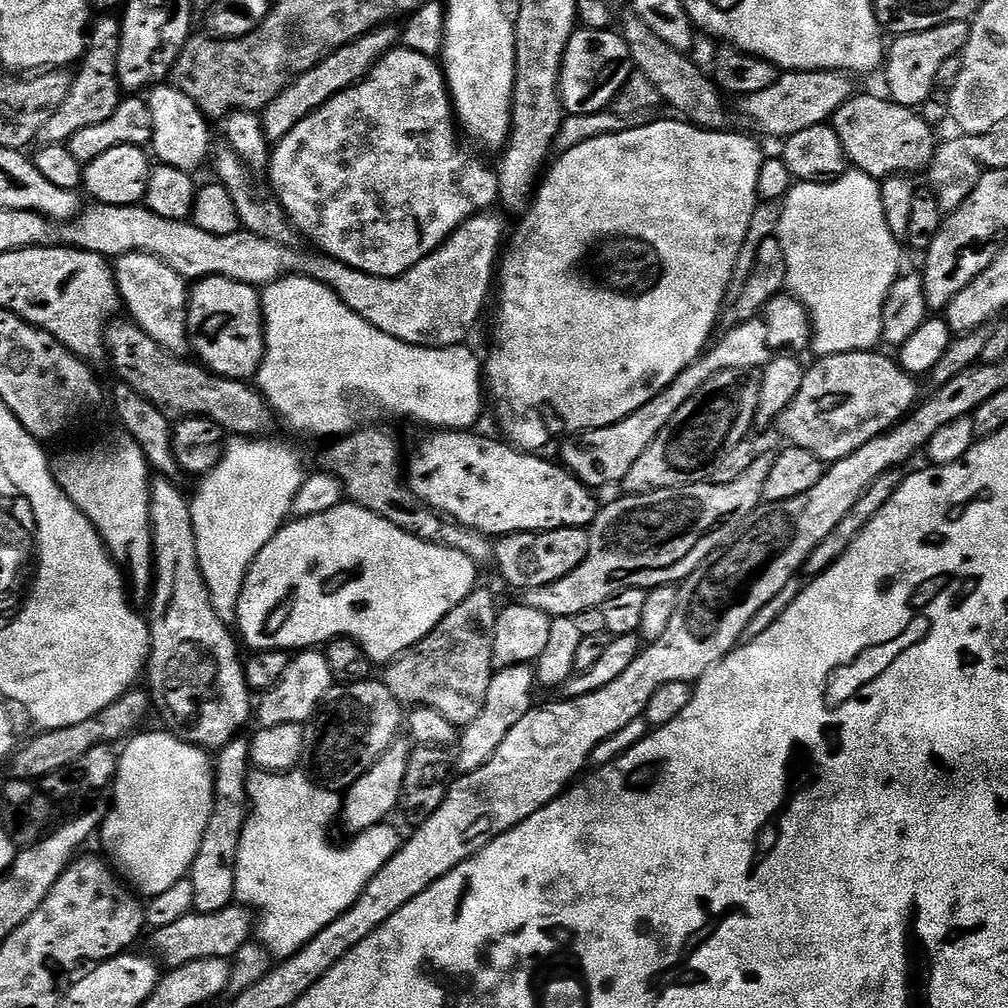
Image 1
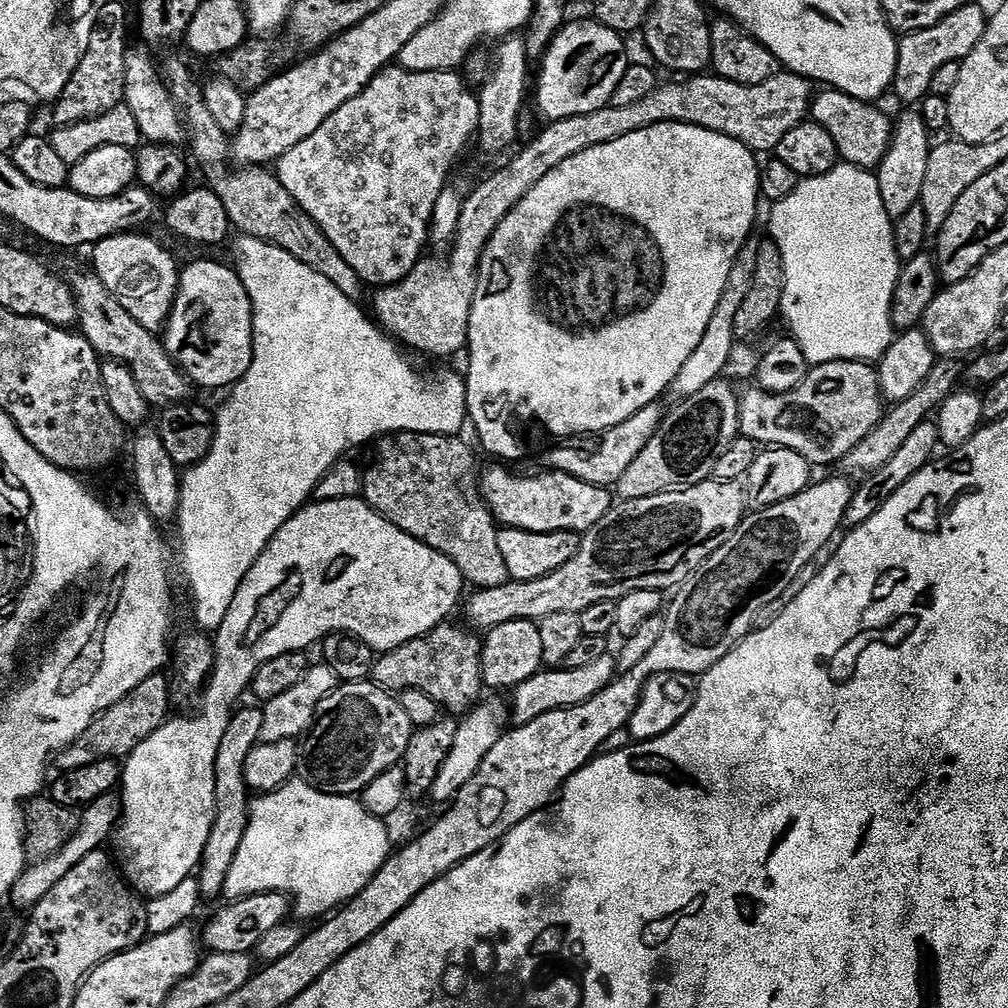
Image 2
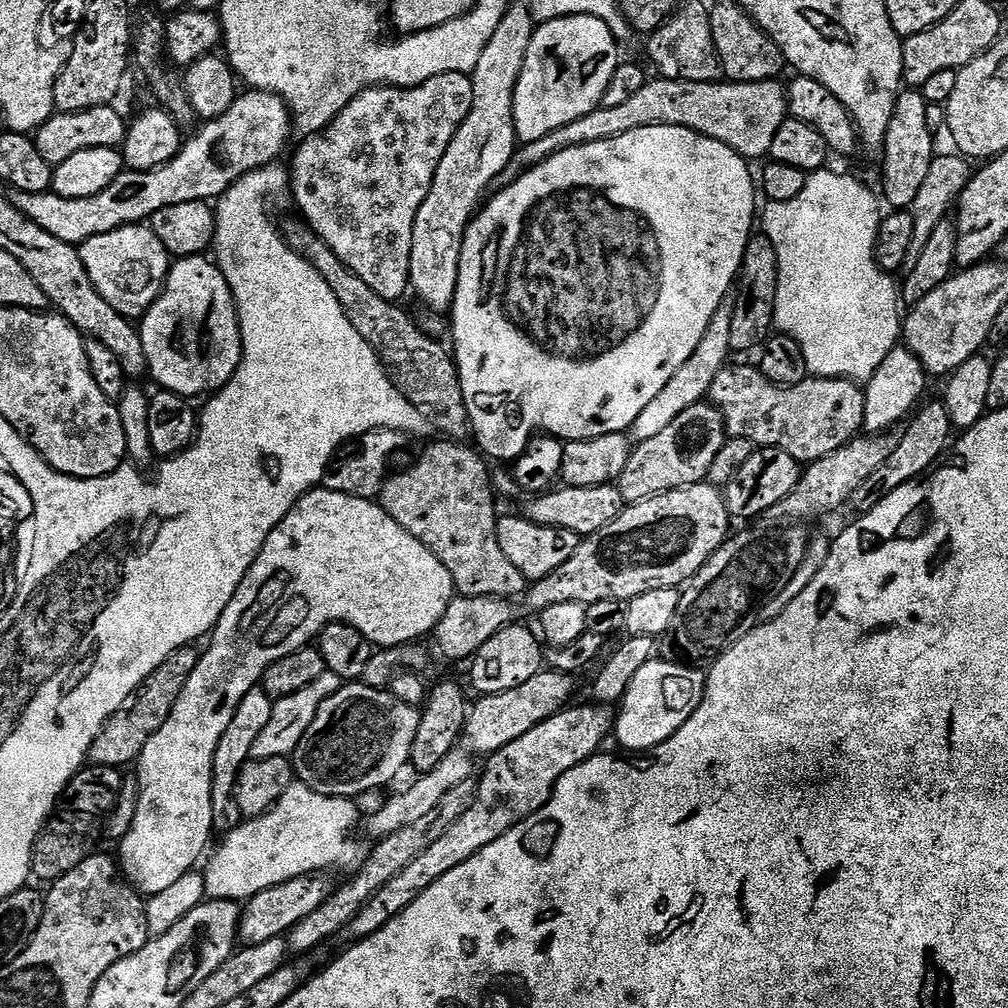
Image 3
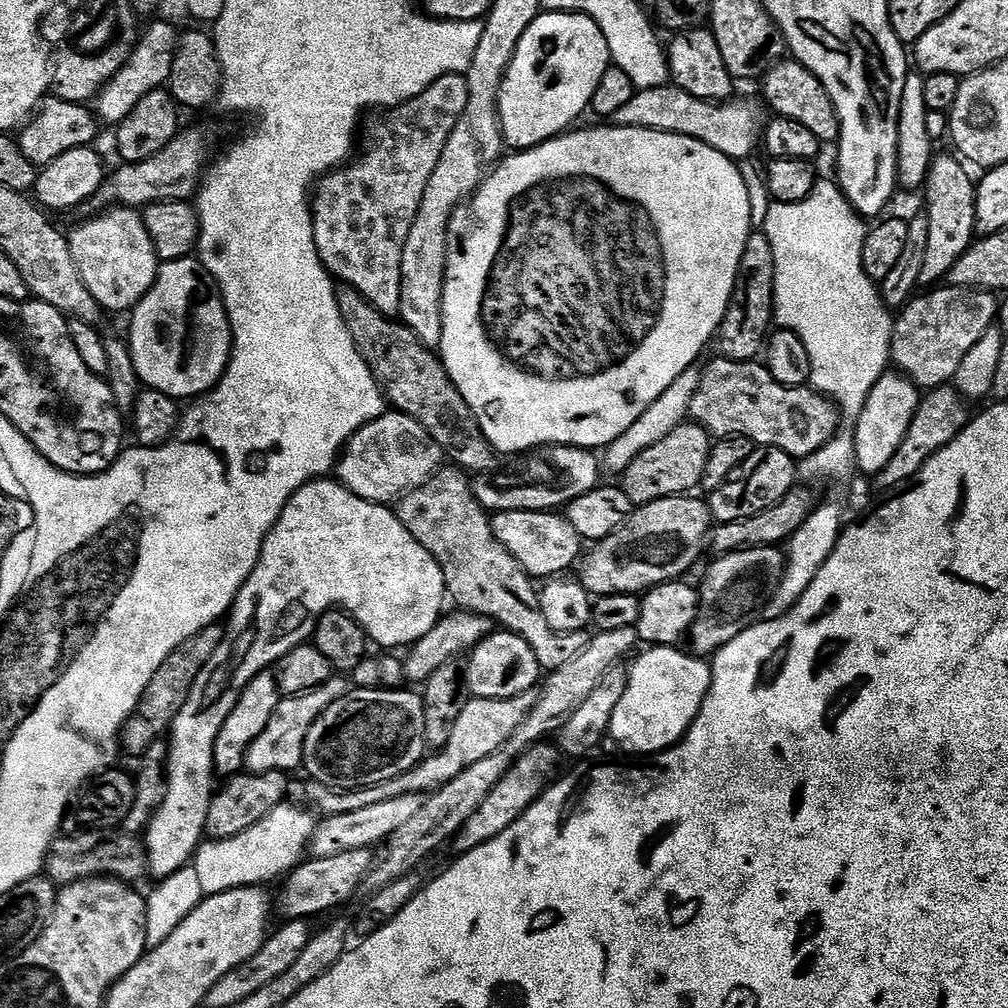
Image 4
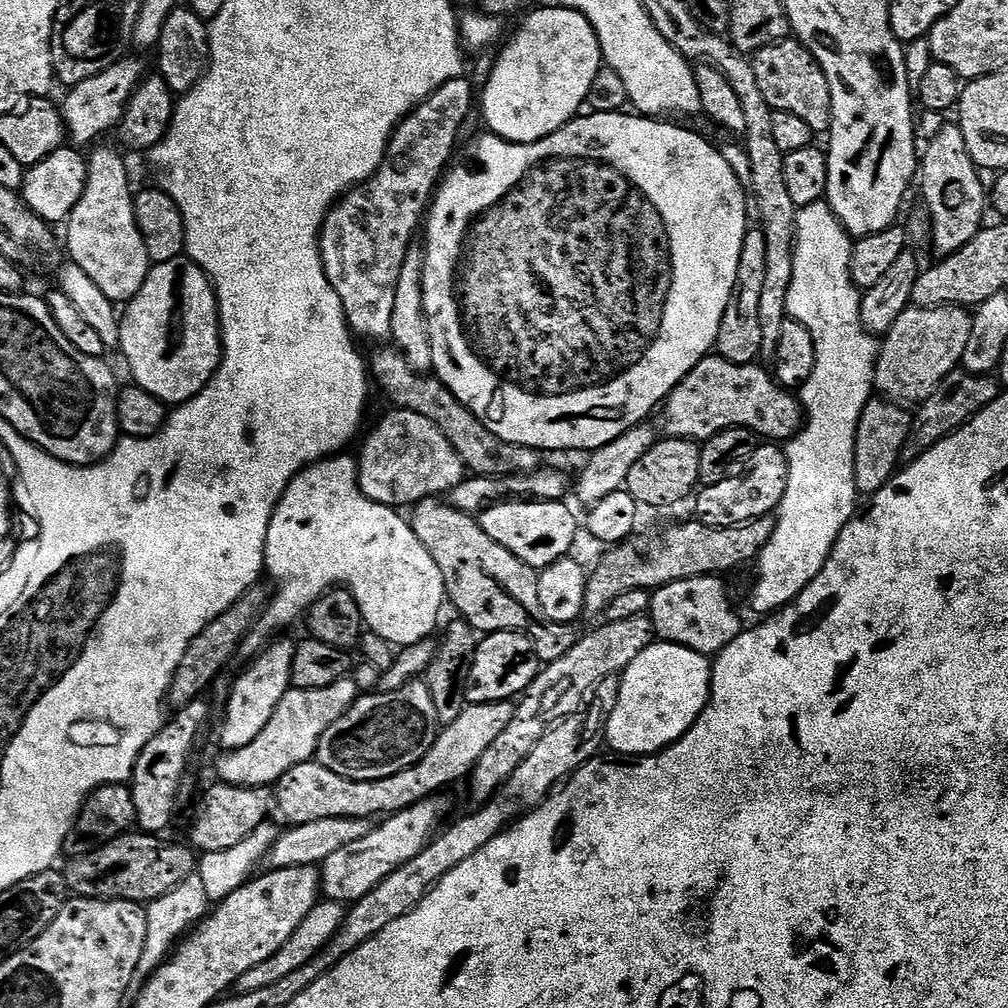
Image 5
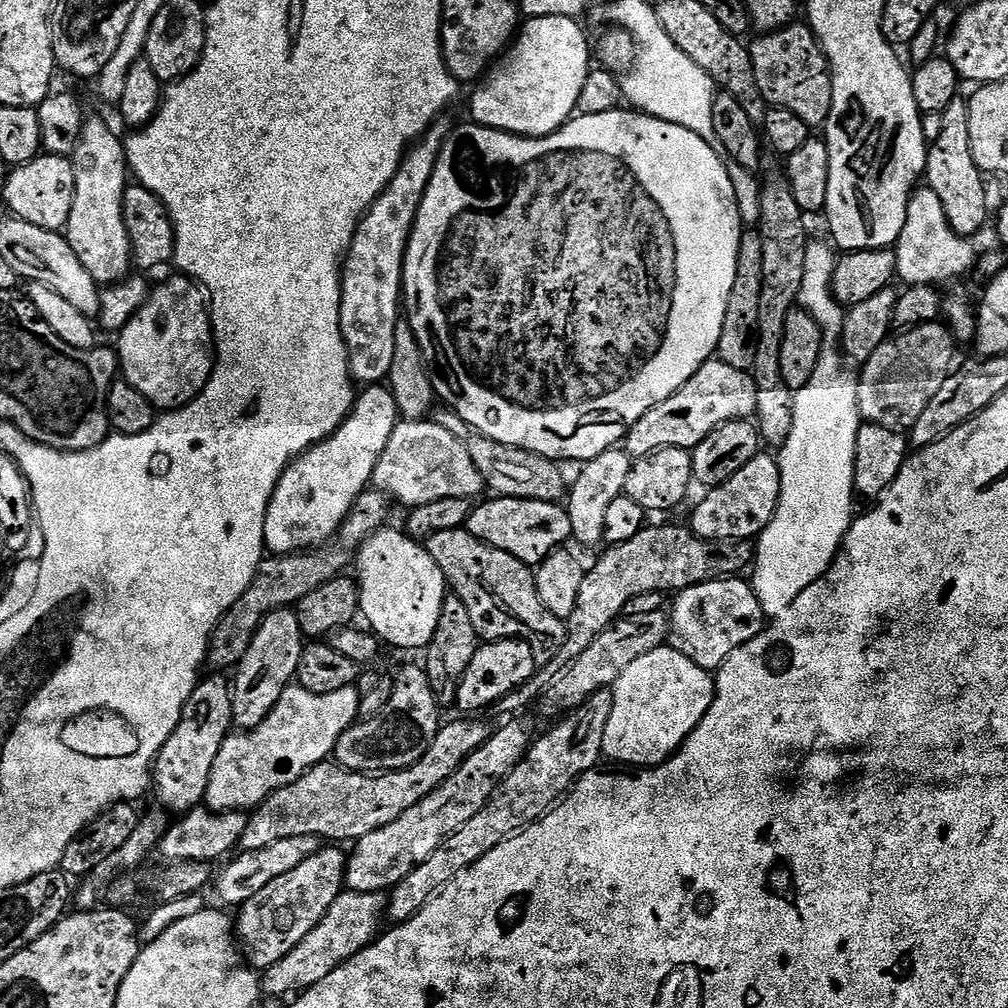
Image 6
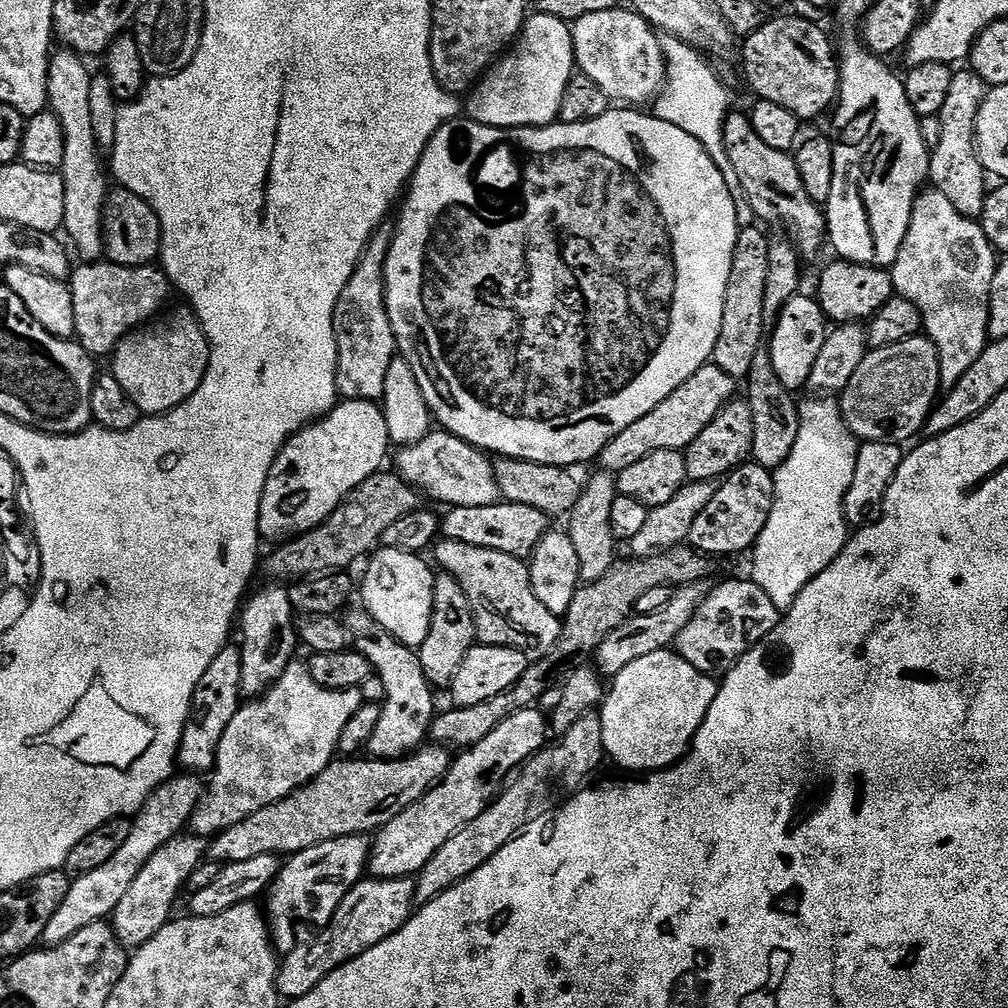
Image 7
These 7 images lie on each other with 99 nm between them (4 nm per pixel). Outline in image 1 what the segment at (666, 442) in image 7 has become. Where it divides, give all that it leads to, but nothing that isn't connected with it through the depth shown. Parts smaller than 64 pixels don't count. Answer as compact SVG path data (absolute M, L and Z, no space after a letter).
M869 350L867 352L847 352L846 354L830 354L829 356L821 356L815 361L817 364L813 368L809 367L804 373L804 381L802 382L802 390L798 390L798 394L794 398L794 402L790 406L786 406L786 410L782 410L782 414L776 420L775 431L780 431L780 436L793 448L801 448L810 454L814 454L814 458L823 460L825 465L832 464L836 460L846 458L850 454L854 454L854 450L858 450L862 446L866 446L874 439L875 436L882 436L890 428L895 428L901 420L905 419L913 411L914 405L917 403L916 384L917 377L905 372L904 367L895 359L892 360L888 356L883 356L880 350Z

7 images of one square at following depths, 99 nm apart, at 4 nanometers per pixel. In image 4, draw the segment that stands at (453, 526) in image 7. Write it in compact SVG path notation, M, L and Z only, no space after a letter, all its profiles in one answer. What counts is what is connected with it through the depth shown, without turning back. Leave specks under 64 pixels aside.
M498 512L491 517L494 538L515 558L529 577L556 578L581 559L582 541L567 515L556 512Z

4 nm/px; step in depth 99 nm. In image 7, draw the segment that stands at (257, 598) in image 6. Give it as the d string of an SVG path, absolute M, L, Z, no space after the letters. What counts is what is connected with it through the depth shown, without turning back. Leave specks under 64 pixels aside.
M395 471L376 472L366 478L362 486L355 488L336 507L334 514L326 518L326 522L306 534L296 536L293 540L285 540L279 546L273 547L276 549L269 554L265 564L263 561L262 572L272 576L268 578L276 582L299 582L305 578L343 573L355 560L363 561L383 541L386 530L390 530L394 522L417 511L421 507L420 500L422 501L421 493L411 488Z

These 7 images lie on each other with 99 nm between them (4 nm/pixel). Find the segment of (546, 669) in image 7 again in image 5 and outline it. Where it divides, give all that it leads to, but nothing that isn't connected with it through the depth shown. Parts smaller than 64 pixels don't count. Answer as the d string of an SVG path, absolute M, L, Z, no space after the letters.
M763 516L757 520L751 520L748 524L739 524L733 528L708 528L705 524L691 522L692 524L676 524L649 540L640 540L637 544L625 542L607 549L608 552L596 564L596 569L591 569L586 586L585 613L590 617L607 613L610 602L618 598L618 594L626 594L635 588L655 590L666 586L675 580L686 578L698 578L699 576L720 576L724 572L732 572L743 564L748 564L759 557L760 551L770 542L770 538L776 529L776 521L772 516Z

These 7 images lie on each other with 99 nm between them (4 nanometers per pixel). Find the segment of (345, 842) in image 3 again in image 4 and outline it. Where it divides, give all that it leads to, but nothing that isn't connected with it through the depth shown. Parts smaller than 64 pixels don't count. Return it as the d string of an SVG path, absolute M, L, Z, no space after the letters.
M288 802L280 804L269 816L262 818L254 826L250 826L250 830L234 838L225 840L208 838L201 843L196 850L194 867L198 872L204 896L222 894L235 888L264 886L267 885L267 880L279 881L287 877L292 869L301 864L309 851L312 831L315 830L317 821L312 820L311 811L303 807L291 808L290 804Z

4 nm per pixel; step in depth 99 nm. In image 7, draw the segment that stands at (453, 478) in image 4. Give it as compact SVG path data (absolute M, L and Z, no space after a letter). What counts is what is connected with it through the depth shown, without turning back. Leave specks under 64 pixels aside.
M441 539L435 545L436 560L447 575L453 576L462 586L466 598L472 607L472 616L476 620L476 639L480 644L493 644L503 648L516 648L524 653L529 661L542 659L553 648L560 637L561 617L550 614L532 589L532 579L528 573L528 564L521 557L486 550L478 546L466 546L466 542L454 542Z

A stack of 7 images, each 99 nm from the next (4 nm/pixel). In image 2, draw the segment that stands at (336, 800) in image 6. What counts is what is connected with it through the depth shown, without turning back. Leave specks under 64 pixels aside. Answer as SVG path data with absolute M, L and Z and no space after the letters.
M612 654L598 658L598 662L587 664L587 666L578 666L577 668L561 666L555 670L535 672L530 678L526 678L526 682L519 684L511 693L511 723L519 726L526 722L534 722L534 718L542 718L542 714L547 712L553 712L559 708L578 706L582 702L594 698L594 694L598 694L606 685L612 683L617 675L618 660Z

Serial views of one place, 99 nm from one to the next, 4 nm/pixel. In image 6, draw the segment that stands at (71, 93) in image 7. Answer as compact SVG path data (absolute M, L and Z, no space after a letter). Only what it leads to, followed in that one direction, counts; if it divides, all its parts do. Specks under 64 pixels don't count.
M85 119L70 159L74 170L74 206L70 210L66 229L68 241L74 254L78 254L78 262L82 262L82 266L86 266L90 278L94 278L96 283L101 286L116 284L125 279L133 267L130 234L126 234L126 222L122 218L122 198L130 183L128 159L124 153L124 140L116 137L108 129L106 121Z

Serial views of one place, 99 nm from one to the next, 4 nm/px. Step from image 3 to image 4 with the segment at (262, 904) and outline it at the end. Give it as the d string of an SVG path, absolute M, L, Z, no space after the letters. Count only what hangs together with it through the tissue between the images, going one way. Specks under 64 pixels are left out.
M373 849L350 850L346 854L334 854L334 858L308 858L292 869L283 881L284 889L278 896L278 912L288 920L308 920L323 912L335 913L343 909L348 899L361 891L364 879L374 867Z

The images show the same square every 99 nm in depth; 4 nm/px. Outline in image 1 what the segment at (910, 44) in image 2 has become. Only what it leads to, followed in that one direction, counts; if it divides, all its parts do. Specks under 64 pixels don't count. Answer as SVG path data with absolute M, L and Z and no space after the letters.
M955 20L925 32L895 37L887 49L886 63L882 68L890 99L896 104L915 109L931 99L937 91L938 69L942 67L942 62L946 62L946 58L954 58L963 53L968 45L968 30L969 25L965 21Z

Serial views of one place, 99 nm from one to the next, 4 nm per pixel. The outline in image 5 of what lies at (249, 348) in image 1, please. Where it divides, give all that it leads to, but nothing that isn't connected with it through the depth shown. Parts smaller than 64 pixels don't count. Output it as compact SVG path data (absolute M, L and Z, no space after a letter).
M187 258L162 262L161 264L152 264L148 270L146 282L142 282L142 290L138 290L138 294L134 299L127 301L125 308L128 309L123 309L120 317L119 351L121 353L124 352L124 360L128 363L128 368L132 371L133 378L136 379L133 380L135 387L154 394L166 406L179 406L195 398L212 381L212 375L220 369L220 360L224 356L224 345L220 338L220 307L216 301L216 289L212 287L212 281L209 280L208 275L195 262Z

